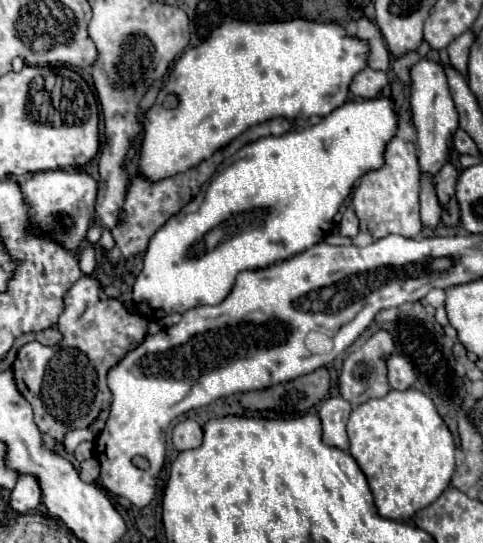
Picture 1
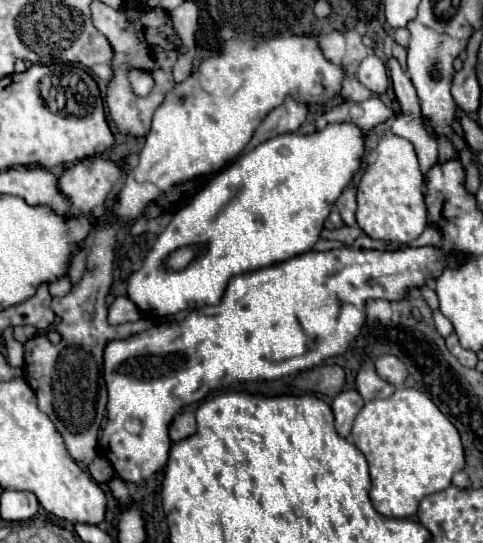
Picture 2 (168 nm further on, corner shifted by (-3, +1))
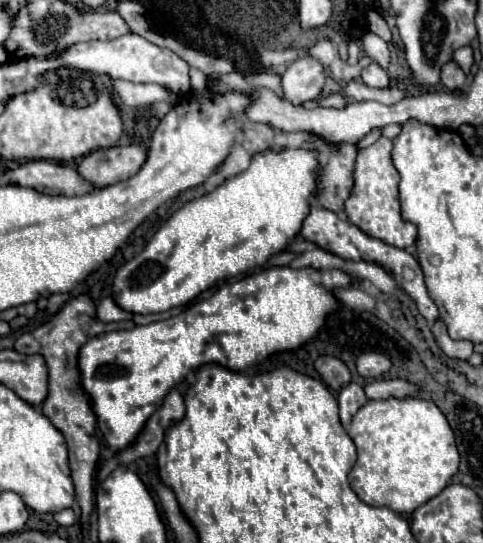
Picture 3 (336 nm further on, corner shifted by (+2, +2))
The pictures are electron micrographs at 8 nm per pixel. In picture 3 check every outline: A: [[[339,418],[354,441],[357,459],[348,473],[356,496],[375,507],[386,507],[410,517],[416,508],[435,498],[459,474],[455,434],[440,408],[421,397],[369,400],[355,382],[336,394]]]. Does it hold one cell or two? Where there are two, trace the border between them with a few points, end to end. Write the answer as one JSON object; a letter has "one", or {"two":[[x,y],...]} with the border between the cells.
{"A":{"two":[[368,398],[355,412],[350,419],[349,426],[346,428]]}}

